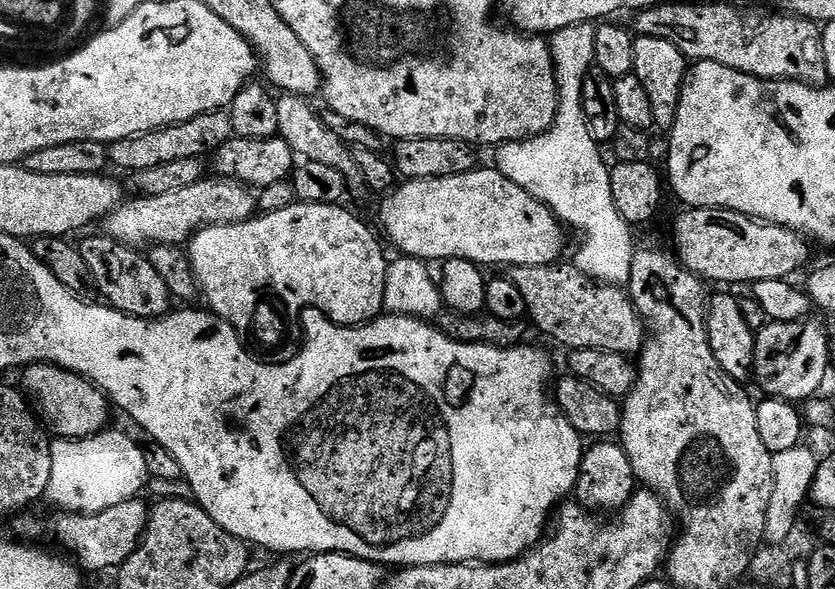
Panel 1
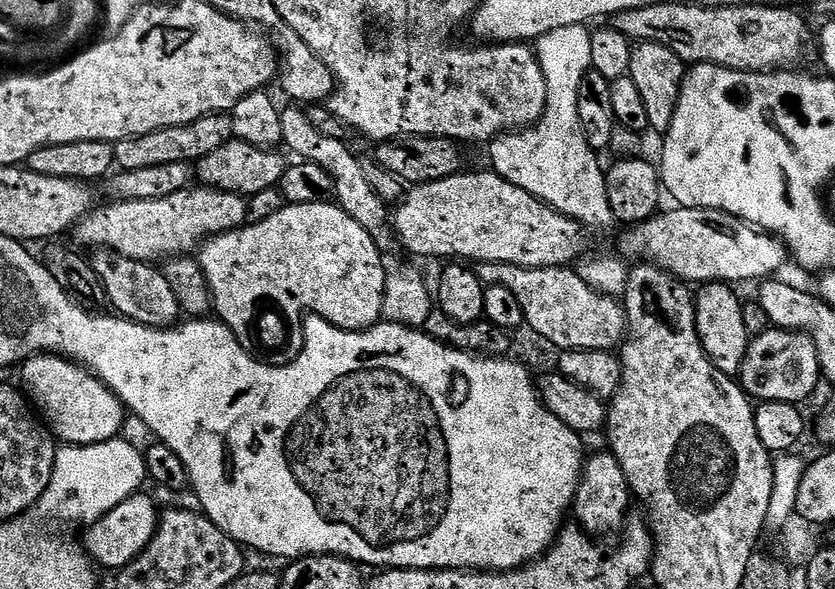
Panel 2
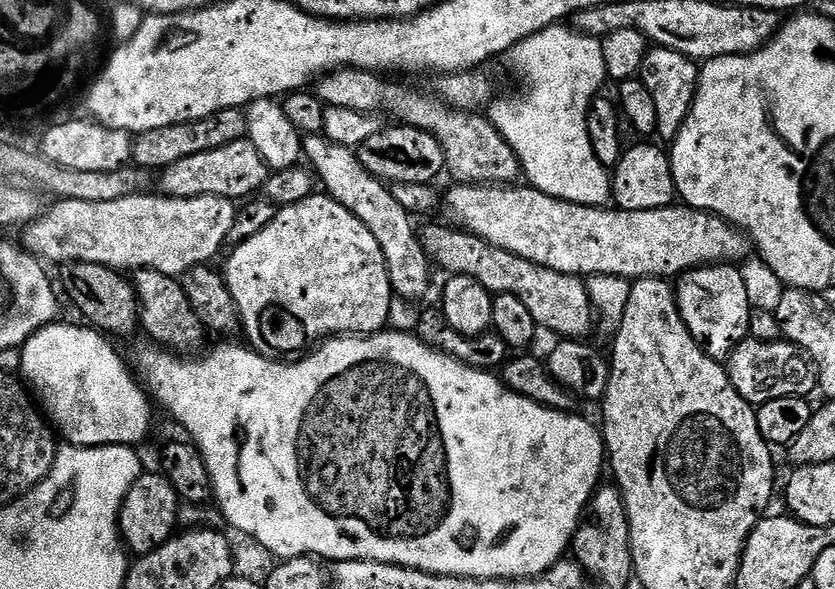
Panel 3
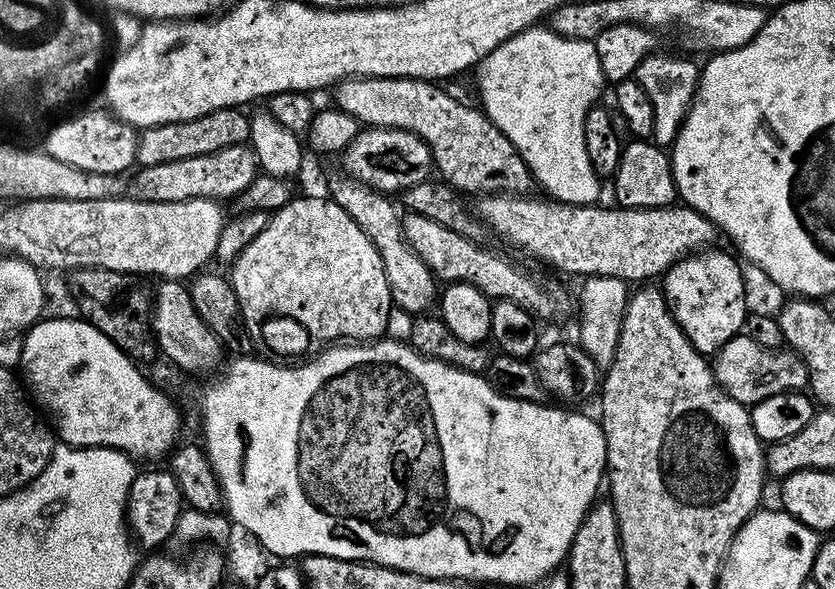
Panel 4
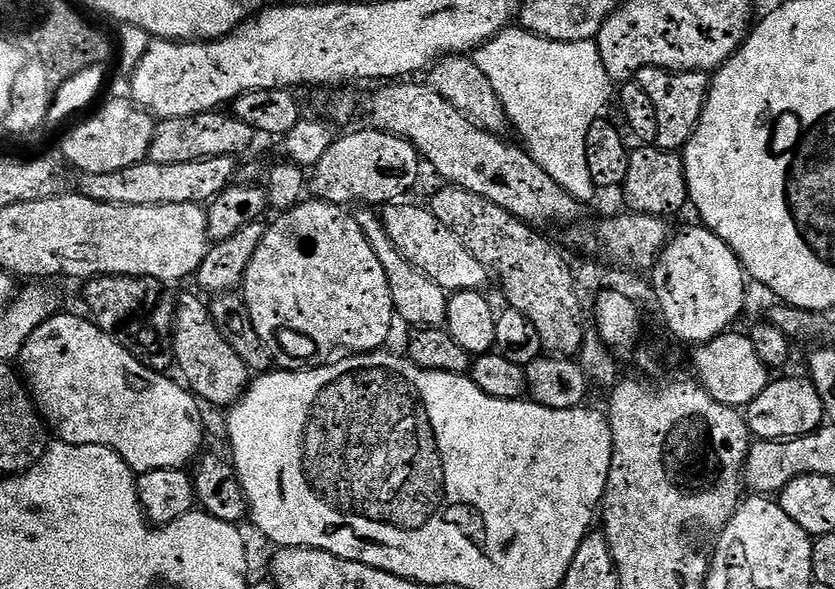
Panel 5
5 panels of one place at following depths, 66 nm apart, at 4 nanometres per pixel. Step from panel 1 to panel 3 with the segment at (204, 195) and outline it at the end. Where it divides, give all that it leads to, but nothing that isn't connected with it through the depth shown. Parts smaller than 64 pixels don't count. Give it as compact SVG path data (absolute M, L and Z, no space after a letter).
M163 194L118 198L118 202L56 200L53 205L49 212L47 209L23 229L22 244L27 251L45 261L56 260L57 265L69 264L70 261L77 260L94 262L117 270L132 268L131 270L161 272L164 276L173 278L180 278L192 267L212 262L212 259L219 254L220 247L229 243L230 226L234 226L234 218L238 211L233 201L221 196L199 196L183 200Z

